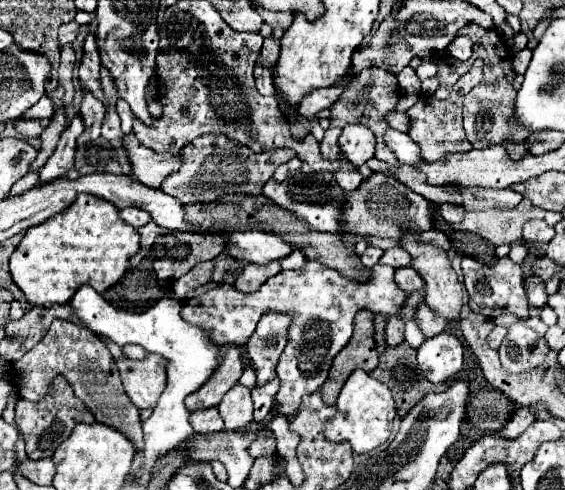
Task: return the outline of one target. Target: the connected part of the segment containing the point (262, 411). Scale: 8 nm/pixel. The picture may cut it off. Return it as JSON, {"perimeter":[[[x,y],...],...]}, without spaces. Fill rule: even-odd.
{"perimeter":[[[274,378],[270,384],[262,386],[262,388],[254,388],[252,390],[252,402],[254,402],[254,420],[256,422],[264,422],[264,418],[268,416],[272,404],[274,404],[274,396],[280,388],[280,380]]]}

